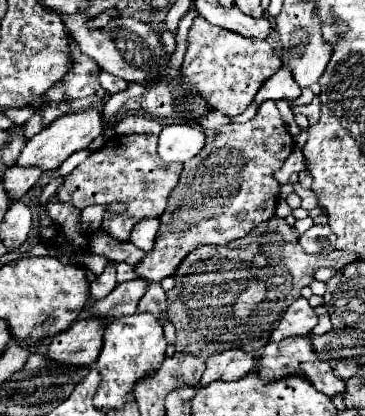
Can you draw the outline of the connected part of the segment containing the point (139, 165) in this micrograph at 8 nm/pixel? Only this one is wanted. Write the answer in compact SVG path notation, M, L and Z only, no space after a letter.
M114 135L104 147L90 153L90 157L80 163L56 191L56 199L70 203L76 209L88 205L108 205L112 201L122 201L128 205L126 213L118 215L112 211L104 213L100 229L114 237L116 241L128 241L132 227L144 217L160 217L166 209L168 197L176 187L182 163L164 163L158 157L158 137L156 135Z

